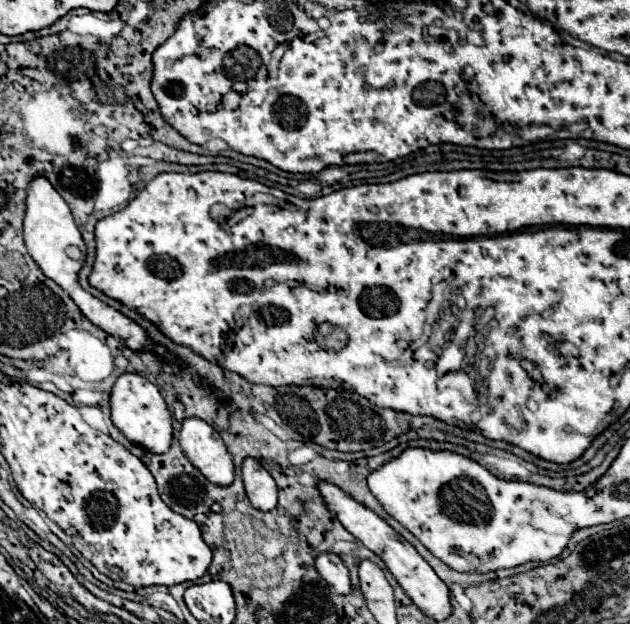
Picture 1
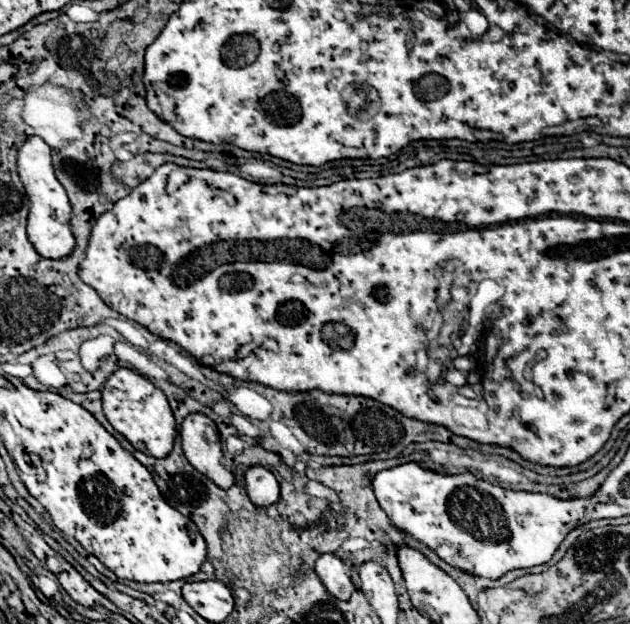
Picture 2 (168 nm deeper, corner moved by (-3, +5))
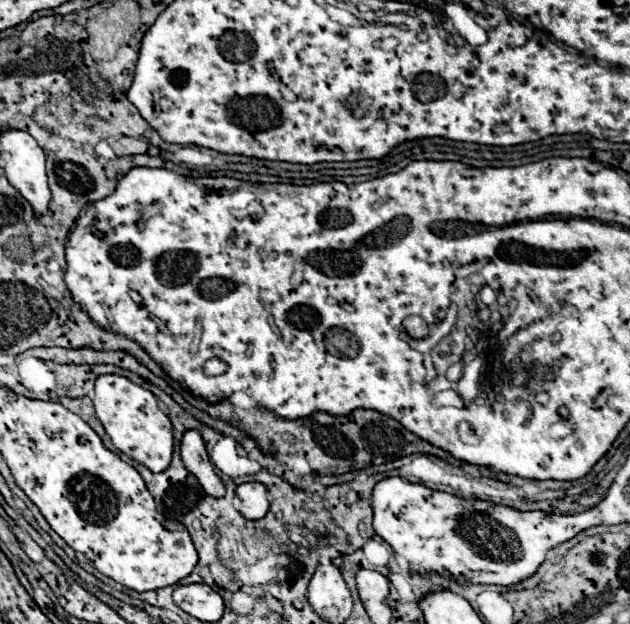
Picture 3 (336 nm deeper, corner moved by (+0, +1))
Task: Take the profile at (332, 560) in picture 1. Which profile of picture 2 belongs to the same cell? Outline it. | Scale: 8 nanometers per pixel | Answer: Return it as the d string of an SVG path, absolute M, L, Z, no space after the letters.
M325 553L317 559L315 563L315 573L321 579L323 587L341 601L349 601L351 593L353 593L353 583L349 577L349 567L335 555Z

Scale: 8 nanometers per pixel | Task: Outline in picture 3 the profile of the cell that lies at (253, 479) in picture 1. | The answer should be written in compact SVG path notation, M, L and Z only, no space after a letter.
M250 481L250 483L238 485L236 487L236 495L242 499L240 513L246 519L262 519L268 513L268 509L270 509L268 489L266 489L266 485L262 485L258 481Z

